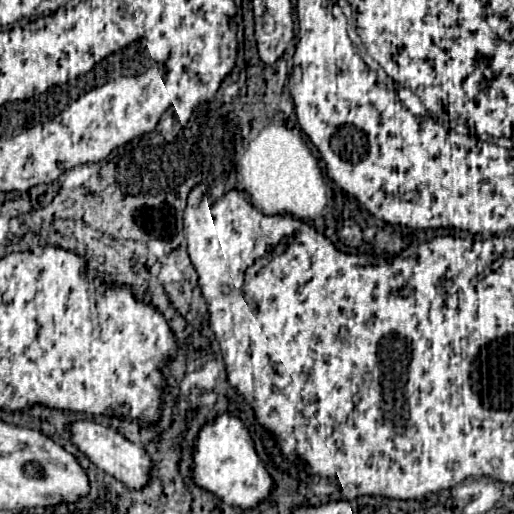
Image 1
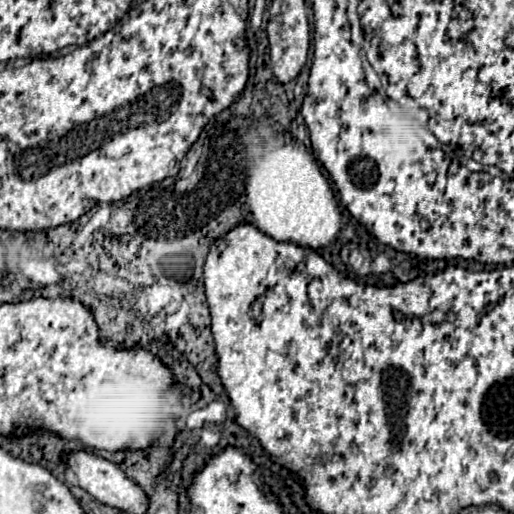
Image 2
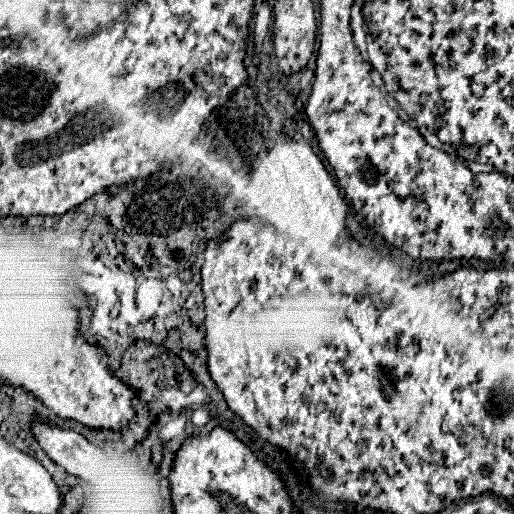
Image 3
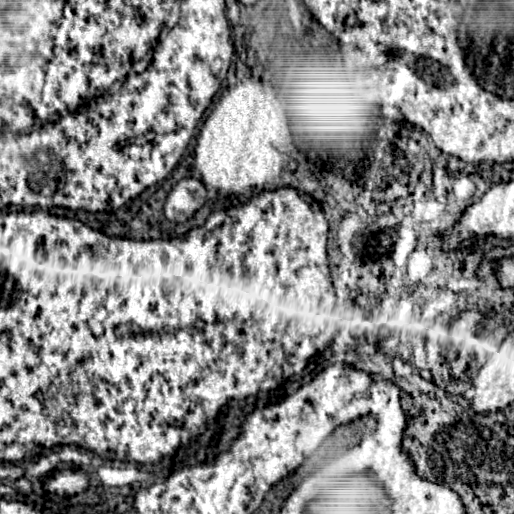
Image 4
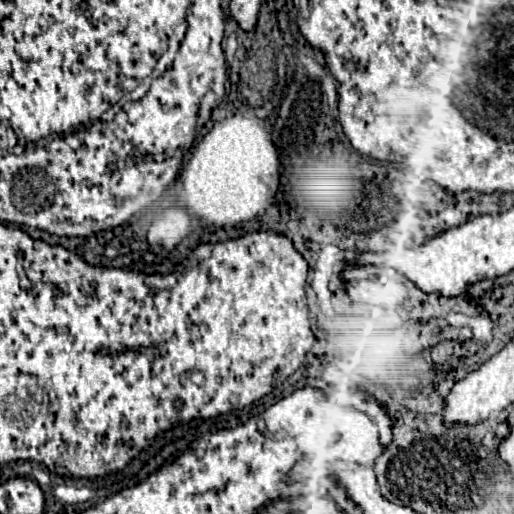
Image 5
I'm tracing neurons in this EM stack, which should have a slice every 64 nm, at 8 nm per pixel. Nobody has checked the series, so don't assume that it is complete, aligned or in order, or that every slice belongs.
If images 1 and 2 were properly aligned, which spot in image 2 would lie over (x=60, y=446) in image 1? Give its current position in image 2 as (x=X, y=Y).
(x=69, y=486)

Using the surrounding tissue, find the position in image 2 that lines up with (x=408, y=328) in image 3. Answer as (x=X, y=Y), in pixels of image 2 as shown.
(x=414, y=337)

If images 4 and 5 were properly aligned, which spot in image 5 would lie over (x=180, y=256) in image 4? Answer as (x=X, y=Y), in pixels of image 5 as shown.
(x=161, y=283)

